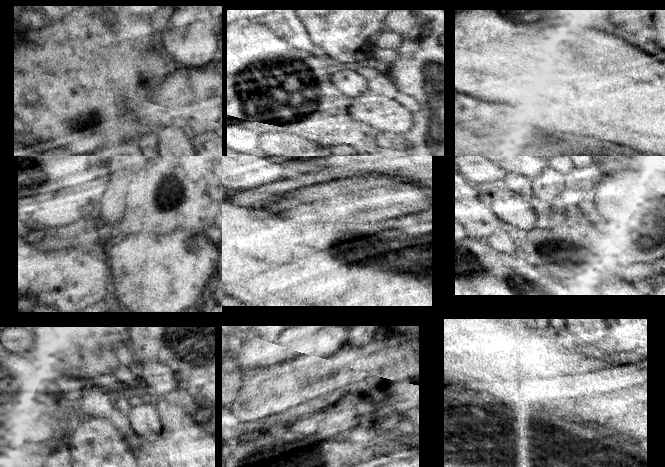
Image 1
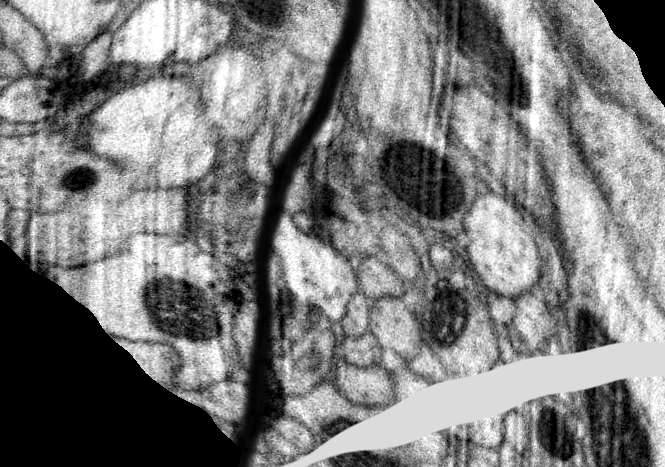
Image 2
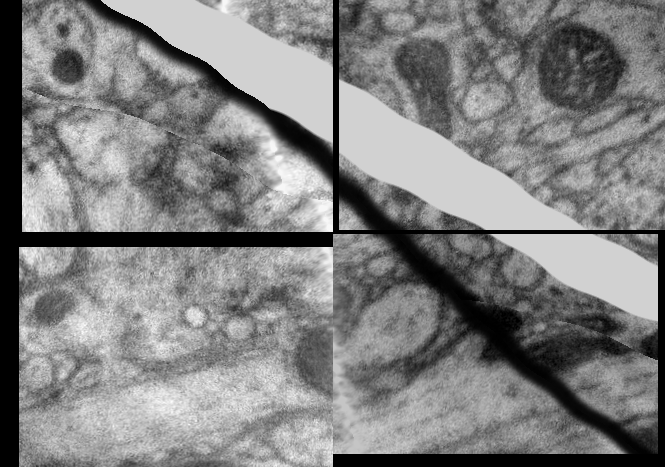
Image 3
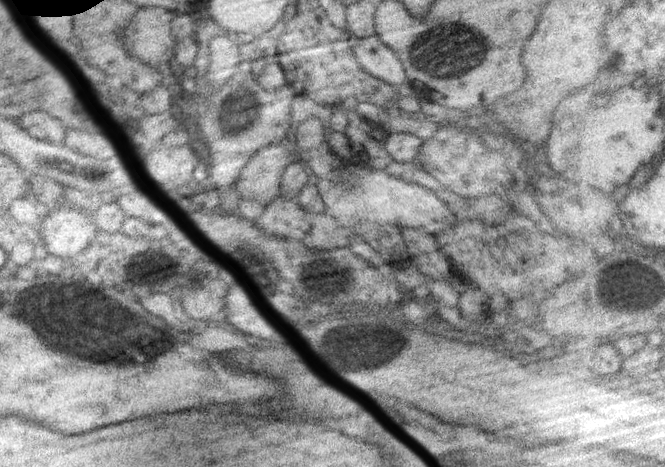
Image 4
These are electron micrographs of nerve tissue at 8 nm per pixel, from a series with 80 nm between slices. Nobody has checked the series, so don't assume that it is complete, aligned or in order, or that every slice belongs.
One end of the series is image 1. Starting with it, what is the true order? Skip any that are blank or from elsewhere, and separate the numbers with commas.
1, 3, 2, 4

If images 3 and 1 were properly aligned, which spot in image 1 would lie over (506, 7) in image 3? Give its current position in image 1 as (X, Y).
(353, 32)

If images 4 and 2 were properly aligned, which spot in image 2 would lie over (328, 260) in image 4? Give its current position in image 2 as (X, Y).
(384, 263)

